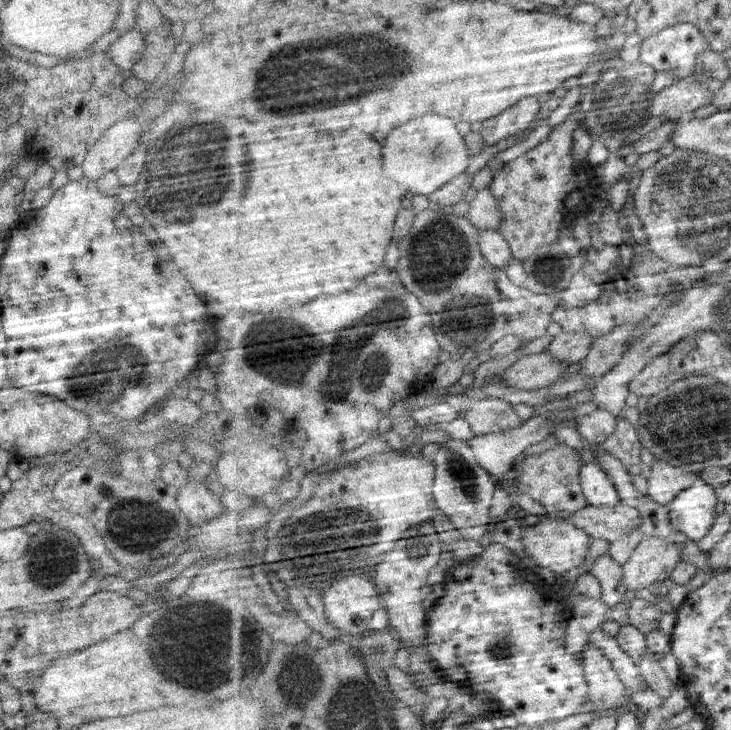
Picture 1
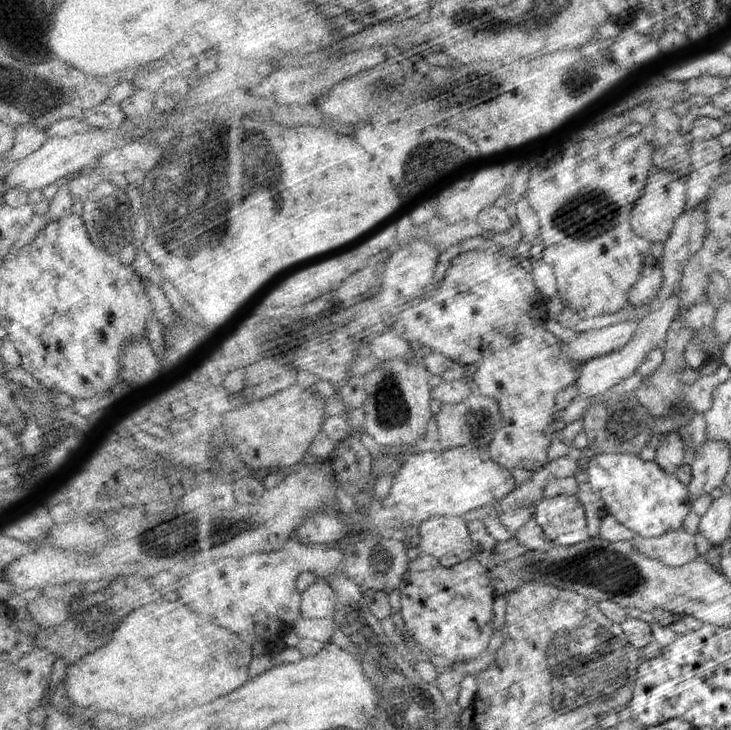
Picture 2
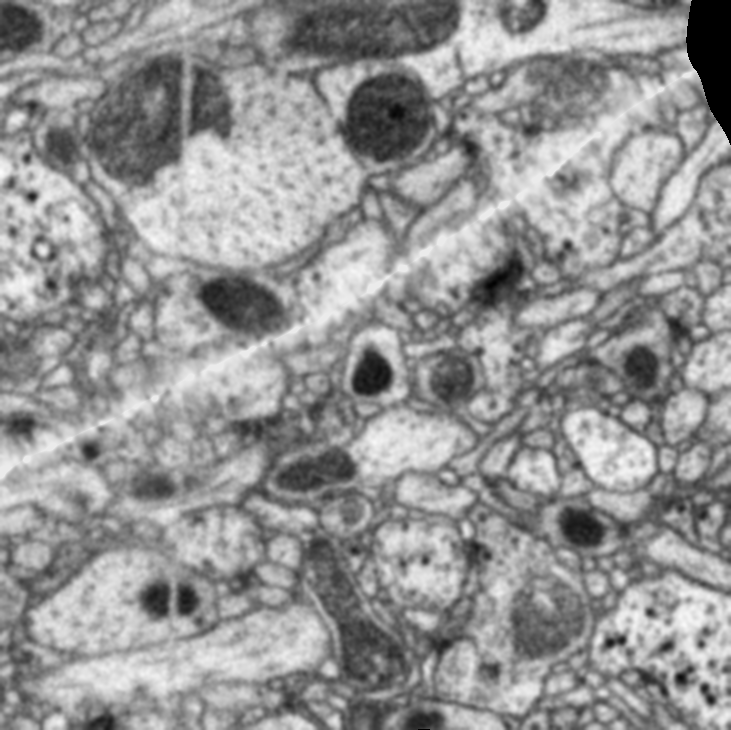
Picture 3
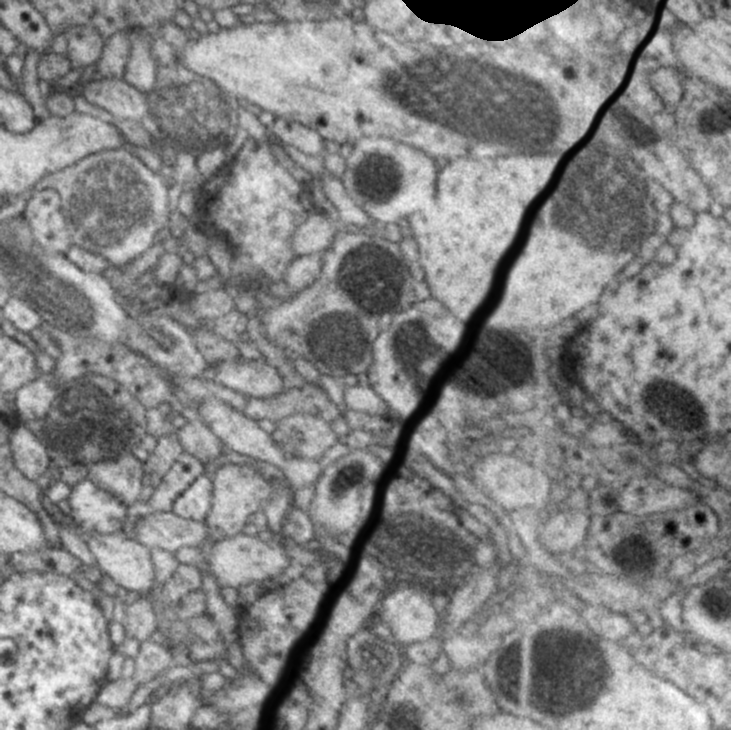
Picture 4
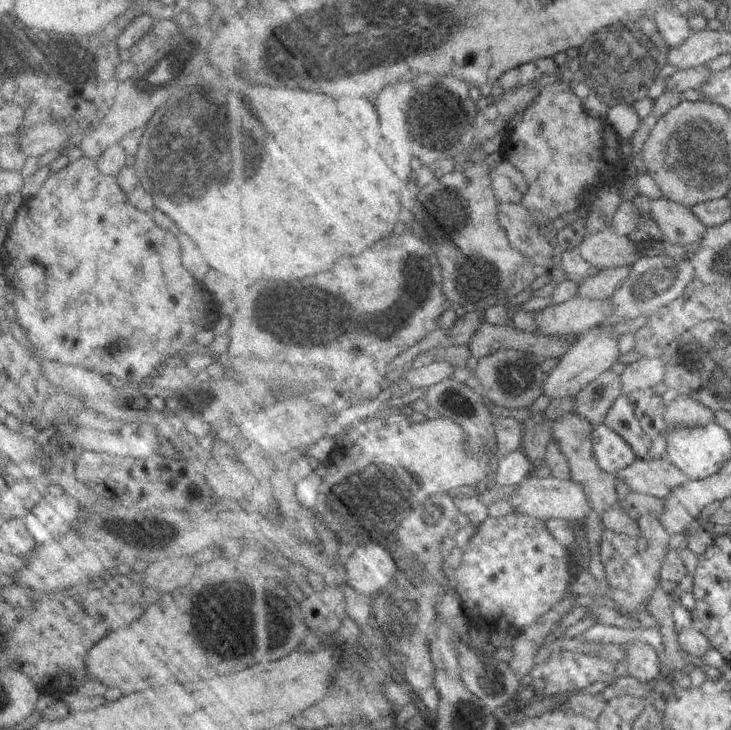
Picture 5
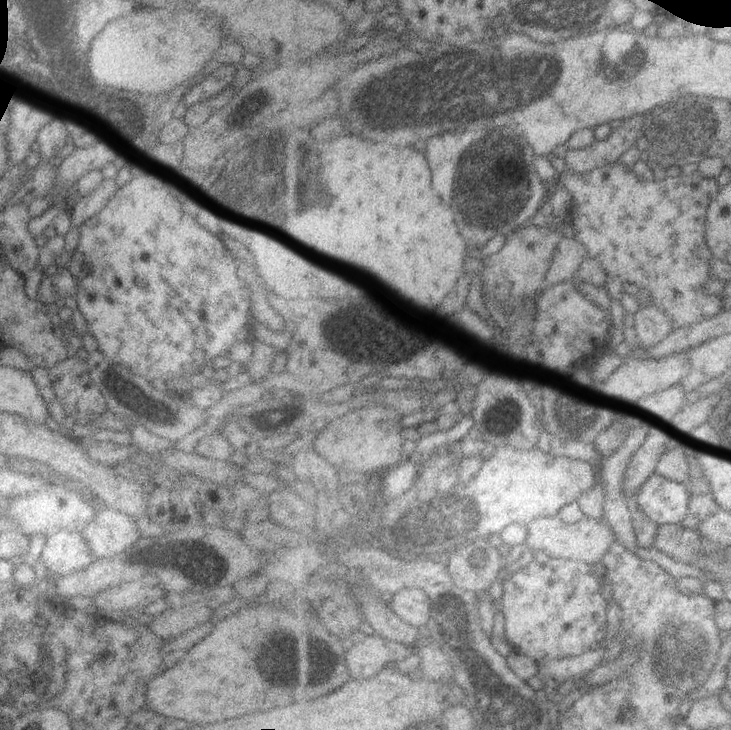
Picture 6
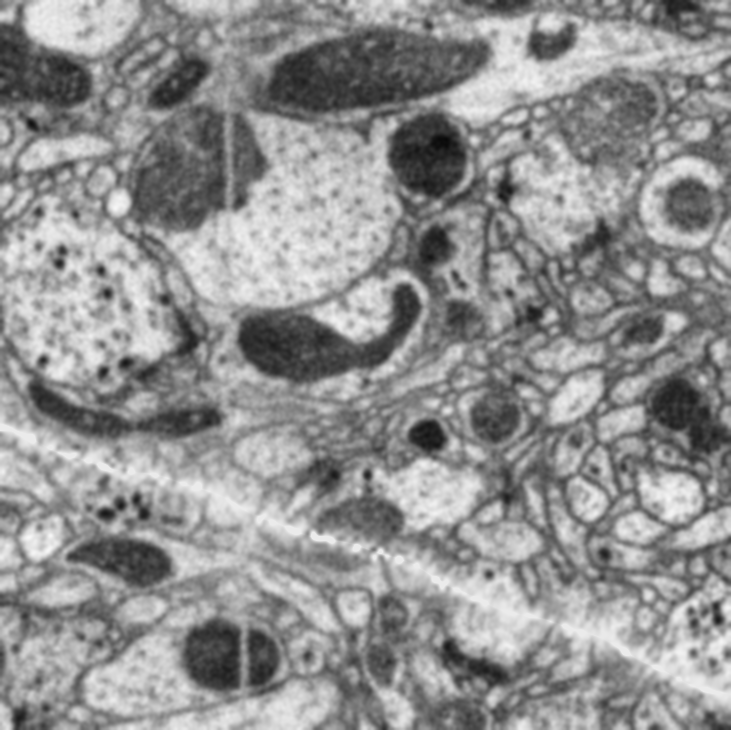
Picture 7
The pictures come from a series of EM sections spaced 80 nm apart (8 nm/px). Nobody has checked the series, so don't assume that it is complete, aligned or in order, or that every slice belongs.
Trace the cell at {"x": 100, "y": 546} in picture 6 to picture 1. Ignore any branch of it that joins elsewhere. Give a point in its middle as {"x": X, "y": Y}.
{"x": 9, "y": 545}

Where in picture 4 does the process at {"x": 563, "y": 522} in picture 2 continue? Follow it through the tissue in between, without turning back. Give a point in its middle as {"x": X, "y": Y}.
{"x": 193, "y": 503}

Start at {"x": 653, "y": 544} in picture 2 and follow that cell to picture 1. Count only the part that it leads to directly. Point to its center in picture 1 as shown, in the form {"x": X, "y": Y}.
{"x": 611, "y": 524}

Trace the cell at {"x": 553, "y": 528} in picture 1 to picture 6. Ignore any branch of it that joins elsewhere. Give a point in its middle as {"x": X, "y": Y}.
{"x": 591, "y": 541}

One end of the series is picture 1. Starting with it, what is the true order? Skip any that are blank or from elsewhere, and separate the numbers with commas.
1, 4, 5, 7, 6, 3, 2

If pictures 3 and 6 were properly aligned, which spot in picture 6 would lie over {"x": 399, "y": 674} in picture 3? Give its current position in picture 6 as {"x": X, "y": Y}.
{"x": 532, "y": 725}

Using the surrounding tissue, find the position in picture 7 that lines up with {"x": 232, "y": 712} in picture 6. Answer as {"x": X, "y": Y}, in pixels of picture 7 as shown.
{"x": 173, "y": 710}

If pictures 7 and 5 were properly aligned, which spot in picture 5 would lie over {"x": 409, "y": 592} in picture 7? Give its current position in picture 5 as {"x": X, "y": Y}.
{"x": 423, "y": 552}

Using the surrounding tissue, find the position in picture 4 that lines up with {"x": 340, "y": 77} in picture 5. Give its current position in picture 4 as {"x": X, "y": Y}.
{"x": 472, "y": 140}

